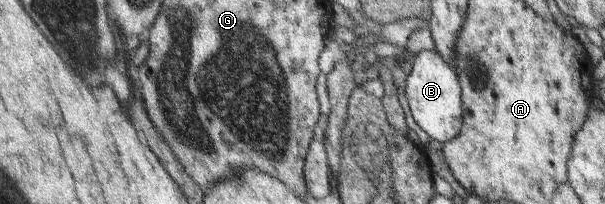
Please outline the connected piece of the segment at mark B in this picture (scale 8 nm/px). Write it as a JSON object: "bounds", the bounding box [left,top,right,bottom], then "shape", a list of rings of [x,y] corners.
{"bounds":[405,51,464,143],"shape":[[[421,51],[413,57],[405,80],[405,96],[411,118],[430,139],[447,143],[461,134],[464,110],[459,79],[436,52]]]}

